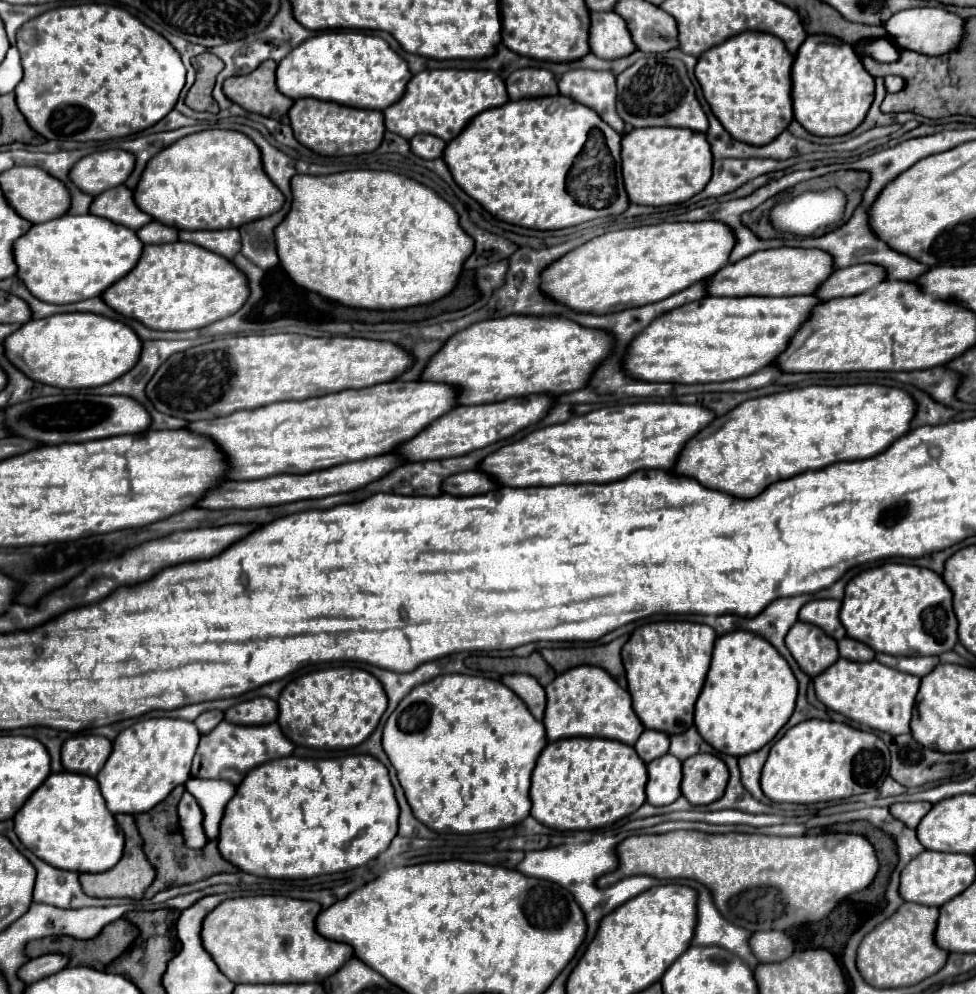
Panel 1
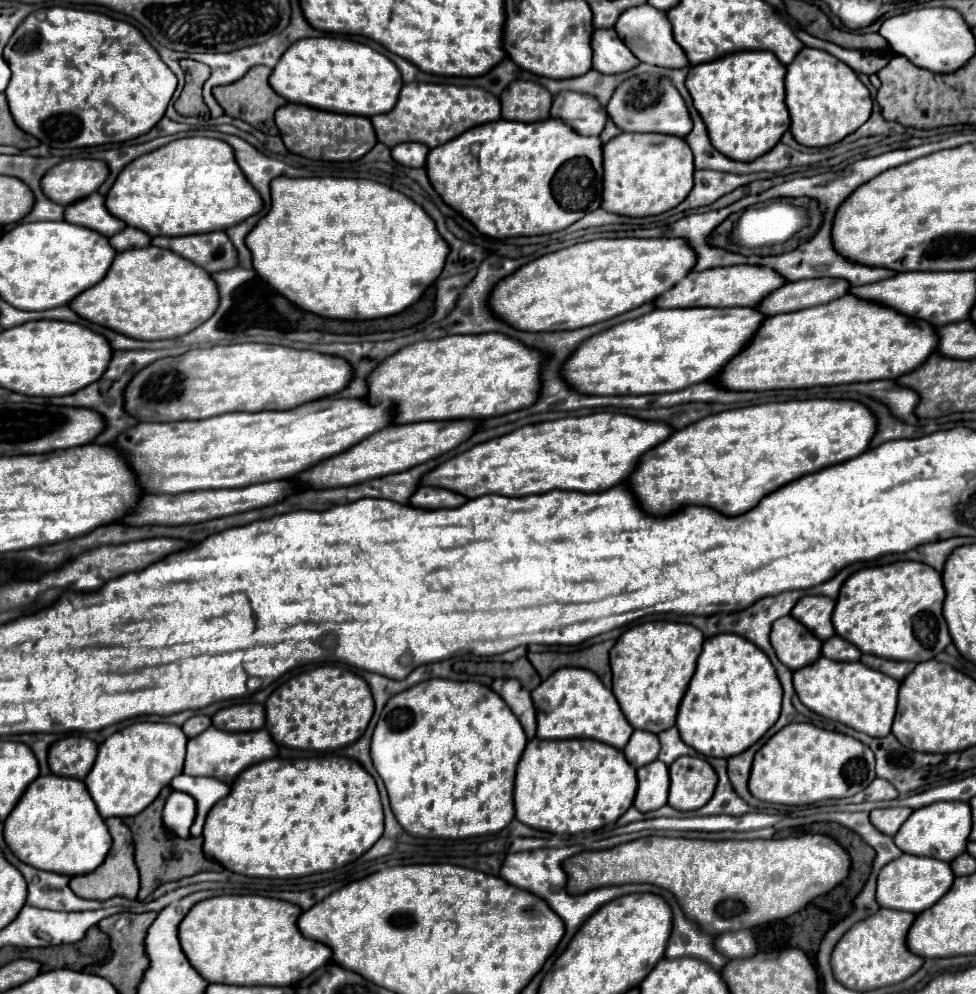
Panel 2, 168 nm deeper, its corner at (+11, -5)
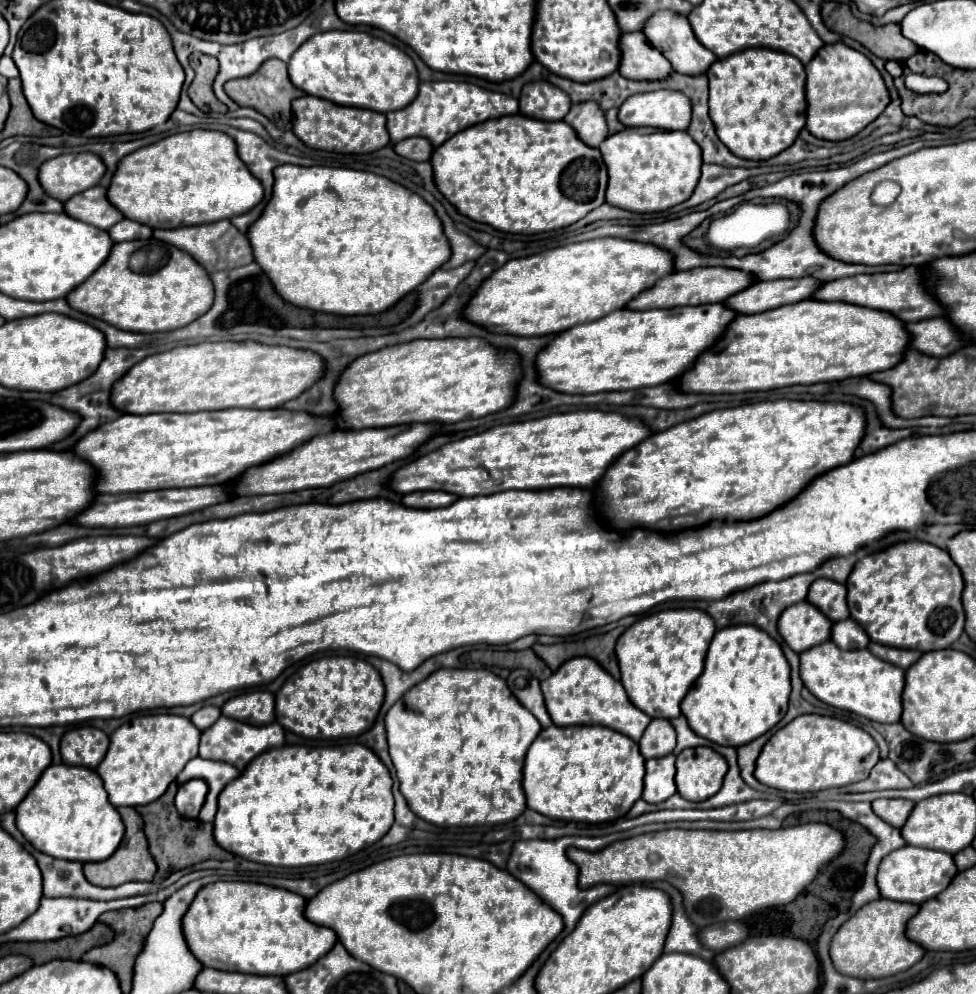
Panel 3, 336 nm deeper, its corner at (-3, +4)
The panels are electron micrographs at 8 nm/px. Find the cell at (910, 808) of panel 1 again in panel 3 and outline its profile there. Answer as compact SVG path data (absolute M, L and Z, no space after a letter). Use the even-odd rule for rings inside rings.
M876 799L872 801L872 809L880 819L900 829L906 823L910 811L914 809L914 803L906 799Z

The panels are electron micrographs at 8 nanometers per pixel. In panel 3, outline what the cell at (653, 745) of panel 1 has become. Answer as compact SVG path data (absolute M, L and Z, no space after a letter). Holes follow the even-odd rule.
M652 719L648 731L644 731L638 745L644 759L670 755L676 747L676 731L668 719Z

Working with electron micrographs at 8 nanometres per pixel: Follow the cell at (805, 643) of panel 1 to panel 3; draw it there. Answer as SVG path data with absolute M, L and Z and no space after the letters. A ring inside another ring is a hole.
M800 601L784 609L778 619L778 631L796 653L802 653L830 639L832 621L818 607L812 607L812 603Z

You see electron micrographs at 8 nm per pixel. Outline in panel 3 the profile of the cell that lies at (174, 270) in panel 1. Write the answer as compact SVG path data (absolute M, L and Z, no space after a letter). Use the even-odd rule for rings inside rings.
M144 241L114 243L102 267L98 267L80 287L72 289L72 293L66 297L68 305L80 313L92 315L122 331L132 333L174 331L204 315L214 299L214 287L204 267L200 267L190 255L184 255L184 251L168 245L170 255L164 267L154 273L134 273L128 265L130 255L144 245Z

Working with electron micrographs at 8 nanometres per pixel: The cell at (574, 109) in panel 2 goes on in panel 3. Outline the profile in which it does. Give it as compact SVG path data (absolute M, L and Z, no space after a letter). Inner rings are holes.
M592 101L572 105L564 123L568 123L588 147L598 147L608 137L604 111Z

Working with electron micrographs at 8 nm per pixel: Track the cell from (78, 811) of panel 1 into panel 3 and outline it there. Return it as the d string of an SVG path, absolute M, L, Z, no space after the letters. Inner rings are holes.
M50 765L16 807L16 825L38 851L80 863L108 859L124 837L124 823L108 803L102 779L88 767Z

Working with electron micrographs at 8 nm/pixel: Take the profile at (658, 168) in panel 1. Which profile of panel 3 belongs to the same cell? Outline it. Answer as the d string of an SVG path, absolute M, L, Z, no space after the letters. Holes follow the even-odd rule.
M624 129L610 135L600 145L602 159L608 169L606 203L634 213L666 211L692 195L700 179L700 147L684 135L684 131L662 129Z

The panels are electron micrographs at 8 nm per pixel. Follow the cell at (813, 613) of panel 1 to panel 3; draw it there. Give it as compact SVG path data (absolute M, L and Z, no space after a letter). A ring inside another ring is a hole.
M816 579L808 591L808 601L834 623L850 617L846 607L846 587L832 579Z

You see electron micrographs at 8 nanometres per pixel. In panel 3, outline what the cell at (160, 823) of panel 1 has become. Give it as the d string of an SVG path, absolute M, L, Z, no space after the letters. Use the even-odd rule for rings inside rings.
M172 783L160 799L136 809L136 811L140 811L140 815L144 819L146 839L148 839L152 857L156 859L156 865L158 865L158 871L154 875L154 883L162 883L176 869L192 867L192 865L206 861L206 859L232 859L234 857L232 853L226 853L214 841L212 823L204 823L204 821L198 821L198 819L186 819L176 811L176 807L174 807L176 789L178 789L178 785Z

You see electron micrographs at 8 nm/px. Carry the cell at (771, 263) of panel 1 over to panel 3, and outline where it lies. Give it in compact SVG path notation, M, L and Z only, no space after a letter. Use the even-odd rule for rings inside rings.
M700 267L690 271L676 271L672 275L666 275L658 283L654 283L650 289L642 291L634 299L626 303L632 311L646 311L646 309L672 309L672 307L684 307L684 305L706 305L706 303L722 303L730 295L742 291L744 287L752 285L754 279L736 269L724 269L724 267Z

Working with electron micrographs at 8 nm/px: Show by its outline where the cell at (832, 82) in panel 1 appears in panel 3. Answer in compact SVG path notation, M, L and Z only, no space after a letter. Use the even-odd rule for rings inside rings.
M844 43L822 47L806 65L806 75L806 129L818 139L844 141L854 137L890 103L888 89L874 63Z

